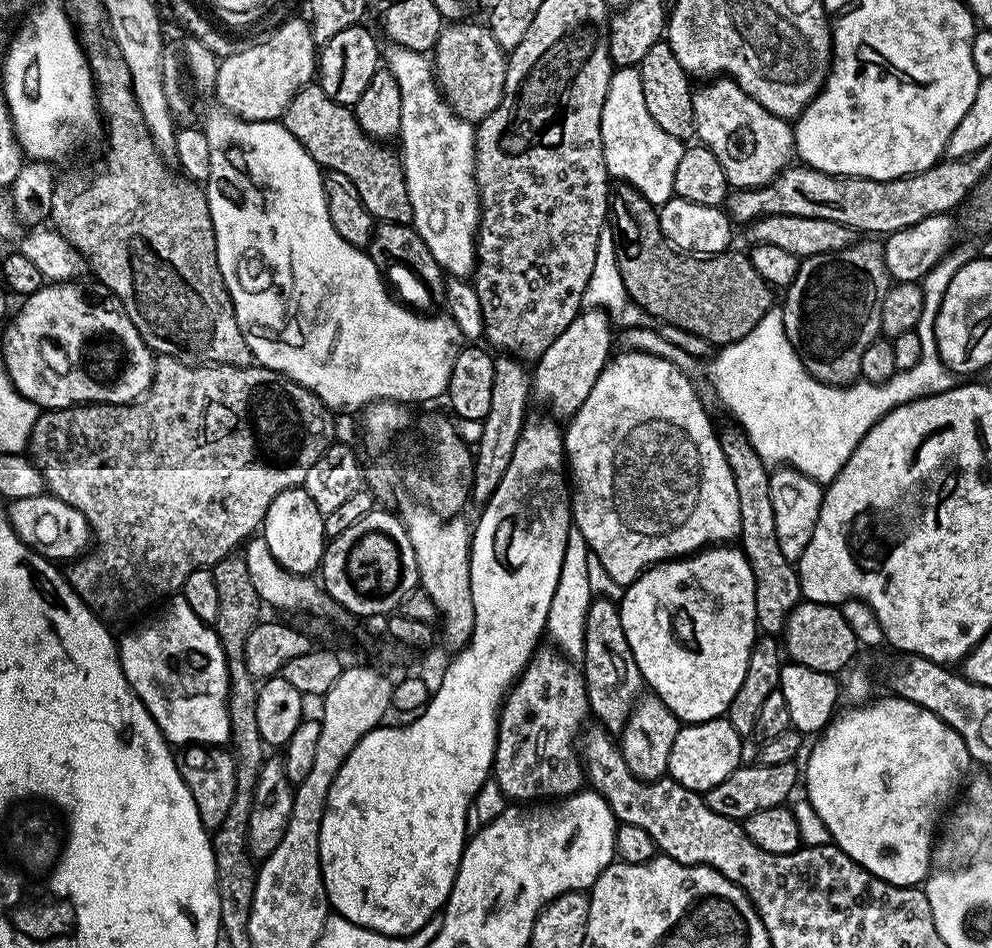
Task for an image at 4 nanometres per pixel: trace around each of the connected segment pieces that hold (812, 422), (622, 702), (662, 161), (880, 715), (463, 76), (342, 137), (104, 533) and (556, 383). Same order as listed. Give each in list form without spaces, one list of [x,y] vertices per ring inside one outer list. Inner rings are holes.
[[[931,299],[922,302],[922,318],[918,318],[918,326],[915,332],[921,339],[921,357],[918,362],[908,370],[895,372],[886,382],[871,384],[868,380],[859,379],[855,384],[823,384],[818,378],[814,378],[802,366],[798,354],[788,341],[788,335],[784,329],[784,313],[780,310],[767,312],[742,338],[733,344],[725,344],[719,349],[716,357],[713,355],[707,361],[708,384],[716,395],[716,400],[733,416],[735,423],[741,432],[745,432],[748,440],[754,446],[758,458],[762,458],[769,466],[784,466],[797,468],[802,474],[806,474],[814,482],[822,486],[831,484],[834,478],[846,466],[850,454],[866,438],[866,434],[890,410],[898,406],[906,406],[923,396],[942,394],[946,390],[955,388],[958,383],[957,373],[951,372],[940,360],[938,354],[938,342],[936,341],[936,315],[940,309],[939,303]]]
[[[593,599],[586,614],[584,627],[584,658],[582,661],[584,685],[588,695],[588,706],[593,717],[597,716],[599,727],[619,734],[624,731],[632,713],[632,707],[642,695],[645,682],[640,677],[638,662],[626,642],[626,630],[622,630],[620,605],[615,599]]]
[[[639,67],[616,68],[610,78],[610,90],[606,94],[606,102],[602,106],[602,150],[609,177],[613,181],[623,182],[627,187],[638,190],[646,202],[654,205],[665,204],[674,195],[674,170],[678,170],[678,162],[682,162],[685,141],[674,138],[674,134],[666,134],[654,118],[650,118],[650,110],[646,110],[646,98],[642,94],[642,78]]]
[[[876,698],[863,706],[849,707],[847,709],[849,712],[841,711],[832,723],[823,732],[819,733],[817,740],[820,741],[813,746],[812,753],[808,756],[808,765],[803,765],[802,768],[802,788],[808,791],[805,792],[806,798],[810,802],[810,806],[814,806],[814,810],[818,810],[818,818],[822,818],[822,822],[826,822],[826,830],[831,843],[841,848],[854,863],[861,864],[871,876],[882,878],[894,886],[911,888],[923,885],[927,881],[930,875],[928,867],[933,867],[934,864],[934,837],[938,832],[936,811],[940,808],[940,799],[943,796],[953,795],[952,797],[955,797],[961,791],[962,785],[969,775],[968,764],[973,763],[973,758],[966,750],[966,742],[954,729],[946,726],[946,722],[942,722],[942,718],[938,718],[930,710],[926,710],[909,700],[891,699],[879,700],[879,698]]]
[[[460,22],[449,23],[443,29],[430,59],[436,73],[436,83],[454,114],[458,114],[462,120],[479,122],[486,118],[486,114],[498,110],[498,102],[502,102],[508,56],[505,48],[494,42],[494,34],[483,23],[456,23]]]
[[[313,82],[286,106],[282,123],[321,169],[346,174],[346,178],[354,182],[358,198],[362,198],[373,218],[385,224],[412,223],[410,194],[401,157],[393,149],[392,153],[387,143],[367,136],[362,126],[358,126],[355,111],[349,105],[334,102],[321,90],[319,83]]]
[[[161,355],[155,357],[155,362],[156,369],[152,375],[152,387],[149,388],[140,399],[132,404],[77,404],[71,408],[54,408],[41,411],[34,422],[34,430],[30,434],[28,447],[26,449],[27,455],[34,462],[34,466],[42,474],[45,489],[47,489],[51,495],[58,497],[62,502],[74,506],[74,510],[78,510],[86,518],[88,527],[92,529],[94,547],[87,554],[71,561],[71,563],[67,565],[66,575],[68,577],[69,586],[75,590],[78,594],[78,598],[82,598],[82,602],[87,608],[105,622],[113,622],[112,620],[128,620],[131,616],[136,616],[139,612],[146,611],[151,604],[158,603],[157,605],[159,605],[165,598],[179,593],[184,587],[186,578],[190,578],[190,574],[194,574],[194,570],[198,570],[199,568],[211,568],[213,564],[217,564],[222,558],[233,555],[233,553],[235,553],[237,549],[239,549],[241,545],[243,545],[245,541],[247,541],[249,537],[263,525],[264,519],[266,518],[266,510],[270,510],[270,502],[274,502],[274,498],[278,498],[278,494],[282,494],[282,490],[301,487],[306,478],[306,474],[310,474],[310,466],[314,466],[314,462],[318,462],[318,458],[322,458],[322,454],[326,454],[328,447],[330,447],[337,439],[336,420],[332,417],[335,416],[333,409],[327,408],[327,406],[325,406],[310,389],[304,388],[301,384],[294,382],[288,376],[284,376],[280,372],[275,372],[269,368],[261,368],[259,366],[239,368],[233,364],[206,364],[197,366],[191,362],[175,360],[173,356]]]
[[[603,310],[581,311],[580,315],[574,318],[574,322],[570,322],[570,326],[566,326],[566,330],[562,330],[562,334],[558,334],[558,338],[554,338],[550,350],[546,350],[546,354],[542,354],[540,359],[535,361],[534,375],[532,376],[534,396],[535,399],[544,400],[545,406],[553,412],[553,417],[570,418],[579,410],[582,402],[586,402],[590,390],[594,390],[594,382],[598,382],[598,374],[602,374],[604,365],[608,363],[614,352],[612,328],[614,329],[614,324],[607,312]]]

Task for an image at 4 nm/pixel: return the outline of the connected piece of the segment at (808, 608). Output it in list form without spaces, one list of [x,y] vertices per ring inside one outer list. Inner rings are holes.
[[[810,599],[797,604],[796,609],[789,614],[782,633],[782,648],[791,663],[833,674],[843,673],[858,651],[854,634],[850,631],[846,618],[842,618],[839,607],[819,604]]]

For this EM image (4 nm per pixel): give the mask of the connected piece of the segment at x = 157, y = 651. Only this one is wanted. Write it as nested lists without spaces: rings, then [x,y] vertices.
[[[183,598],[169,599],[163,608],[164,612],[158,613],[149,624],[142,625],[136,633],[128,632],[119,637],[120,665],[126,674],[126,682],[130,682],[169,745],[227,745],[232,739],[228,713],[228,663],[216,629],[198,618]]]

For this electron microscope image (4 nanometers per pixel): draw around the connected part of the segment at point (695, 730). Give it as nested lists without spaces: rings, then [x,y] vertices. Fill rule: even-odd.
[[[726,718],[707,720],[701,724],[684,724],[670,749],[668,776],[690,790],[706,793],[718,786],[718,782],[731,780],[732,773],[741,767],[740,744],[742,737]]]

